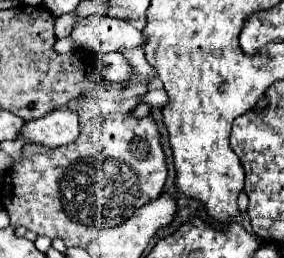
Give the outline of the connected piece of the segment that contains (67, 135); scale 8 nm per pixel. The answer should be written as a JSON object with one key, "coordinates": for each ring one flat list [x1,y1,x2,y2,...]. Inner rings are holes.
{"coordinates":[[56,109,48,115,28,121,22,129,22,139,46,147,72,143,80,133,80,117,72,109]]}

